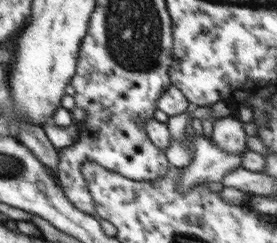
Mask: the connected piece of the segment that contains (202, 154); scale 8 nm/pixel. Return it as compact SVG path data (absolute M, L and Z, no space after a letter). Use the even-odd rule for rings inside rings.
M204 135L195 136L191 142L192 161L188 166L180 168L182 173L180 173L179 190L182 192L200 184L220 184L224 175L242 167L242 152L230 154L218 148Z

